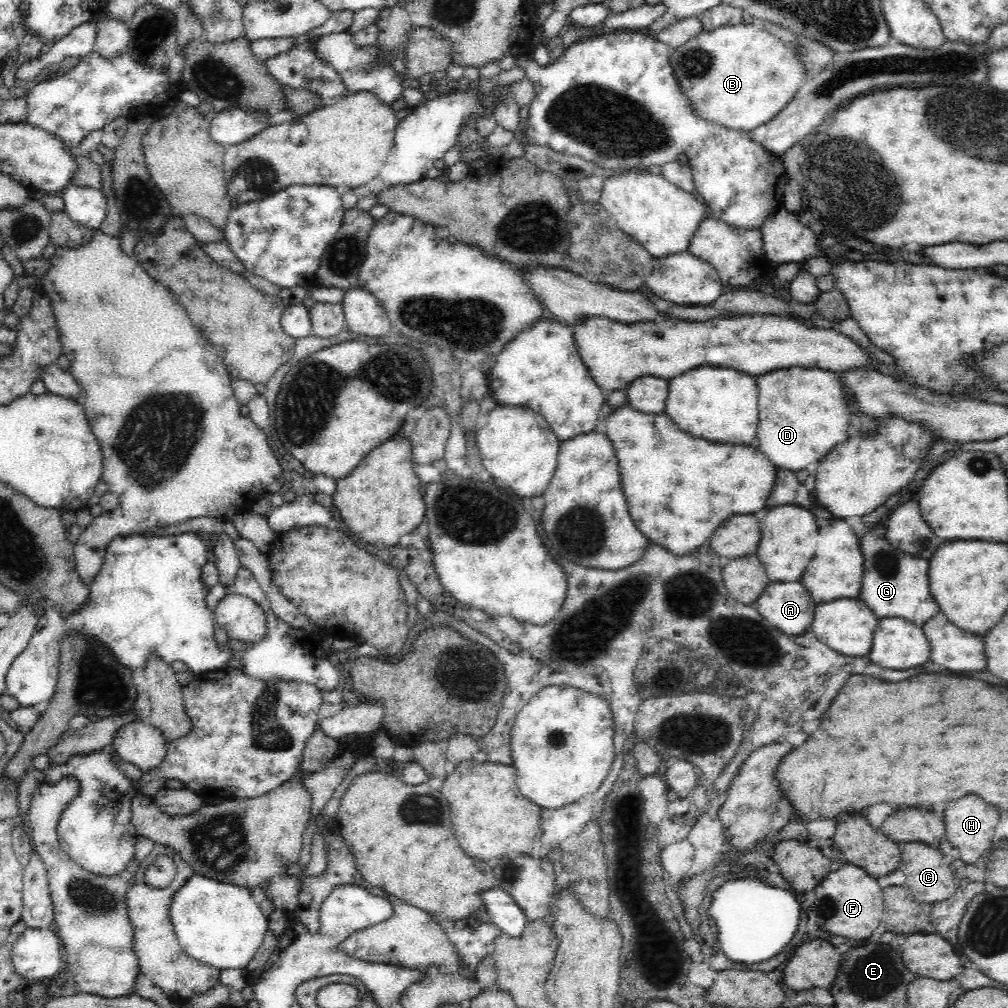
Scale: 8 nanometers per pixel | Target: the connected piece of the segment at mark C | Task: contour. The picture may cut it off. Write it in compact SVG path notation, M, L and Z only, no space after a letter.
M905 843L901 849L899 869L905 874L904 886L911 890L919 903L929 907L935 902L950 898L955 893L955 876L949 866L942 861L943 856L938 849L924 843Z

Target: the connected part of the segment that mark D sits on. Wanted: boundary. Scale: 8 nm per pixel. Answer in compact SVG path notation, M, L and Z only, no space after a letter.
M788 367L757 376L759 390L758 410L760 424L757 430L757 449L762 451L778 469L805 470L809 464L819 463L837 444L850 438L853 432L850 405L846 403L843 383L837 373L829 370Z

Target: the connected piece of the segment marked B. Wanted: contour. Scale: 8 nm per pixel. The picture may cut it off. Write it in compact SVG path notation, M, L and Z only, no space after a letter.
M738 24L736 26L726 26L722 28L716 28L714 32L707 32L706 30L698 33L694 38L691 38L678 50L672 50L672 56L670 56L670 61L672 61L672 68L674 69L674 76L681 86L682 92L691 100L693 104L693 109L698 116L702 119L712 121L714 124L722 125L722 127L730 128L734 131L754 131L758 126L768 124L770 120L774 120L781 110L797 95L798 88L804 84L806 80L806 68L804 64L794 56L794 52L784 44L780 42L776 35L770 33L770 31L762 28L758 24Z

